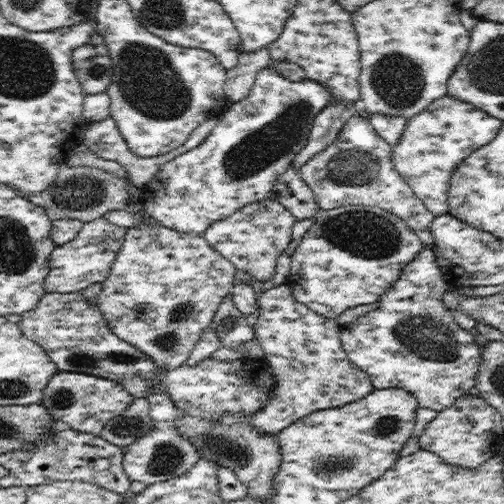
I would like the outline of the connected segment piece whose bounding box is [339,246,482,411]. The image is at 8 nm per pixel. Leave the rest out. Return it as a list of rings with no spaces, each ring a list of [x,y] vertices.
[[[425,246],[402,269],[399,281],[378,299],[377,310],[362,314],[352,324],[340,325],[342,348],[353,364],[371,377],[374,389],[404,389],[416,396],[420,407],[441,411],[476,386],[482,348],[474,341],[474,336],[456,322],[443,303],[448,290],[452,287],[443,277],[432,246]]]

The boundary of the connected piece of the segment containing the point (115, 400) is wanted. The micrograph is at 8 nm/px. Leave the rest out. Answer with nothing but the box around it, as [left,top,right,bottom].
[40,371,134,435]

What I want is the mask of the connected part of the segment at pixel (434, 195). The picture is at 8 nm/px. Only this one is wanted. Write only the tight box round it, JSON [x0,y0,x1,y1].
[392,95,502,217]

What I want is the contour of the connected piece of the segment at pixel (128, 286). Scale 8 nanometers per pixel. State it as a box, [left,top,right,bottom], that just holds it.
[96,221,236,368]

